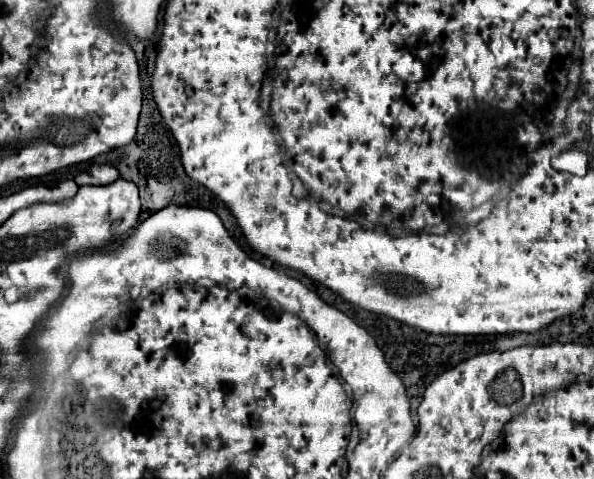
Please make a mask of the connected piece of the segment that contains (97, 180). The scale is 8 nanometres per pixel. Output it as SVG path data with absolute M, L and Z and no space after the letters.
M93 165L91 171L75 175L77 185L109 185L119 179L119 171L113 165Z

